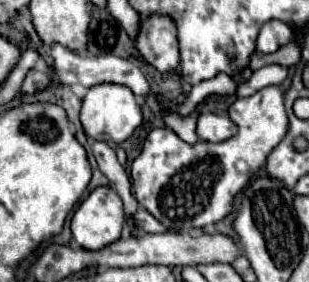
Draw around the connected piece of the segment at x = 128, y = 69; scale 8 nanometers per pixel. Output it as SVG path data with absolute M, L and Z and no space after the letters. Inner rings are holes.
M50 44L48 46L48 56L52 58L52 66L46 66L44 70L38 68L30 68L20 94L22 96L34 96L42 90L46 90L46 86L54 86L54 84L62 84L62 86L72 86L72 84L82 84L86 88L102 84L102 82L114 82L114 84L124 84L128 86L136 96L148 96L150 94L150 86L144 78L144 74L128 60L112 56L112 54L104 54L104 56L88 56L88 54L78 54L72 52L70 48L62 46L62 44Z

